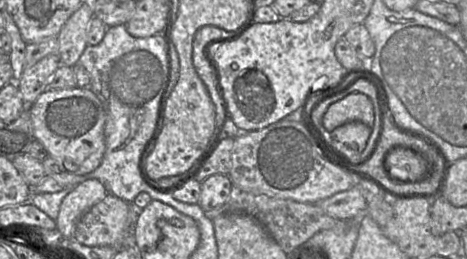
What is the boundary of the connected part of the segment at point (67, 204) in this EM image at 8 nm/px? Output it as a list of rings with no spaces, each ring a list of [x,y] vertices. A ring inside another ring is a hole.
[[[88,179],[76,185],[63,199],[55,219],[57,229],[68,239],[74,239],[77,223],[95,204],[109,194],[98,179]]]

